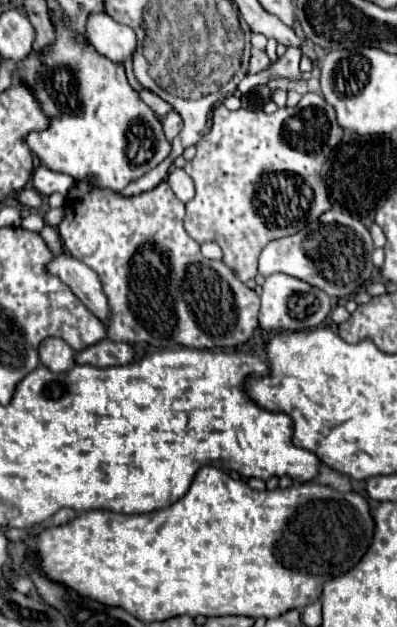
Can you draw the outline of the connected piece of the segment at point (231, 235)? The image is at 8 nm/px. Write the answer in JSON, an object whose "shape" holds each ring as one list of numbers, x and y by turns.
{"shape":[[306,93,296,107,282,107,274,113,252,107,230,111,218,105,212,111,210,131,196,145,196,157,184,167,196,185,194,199,186,203,186,233,198,243,216,241,222,247,224,263,238,271,238,279,254,279,260,251,270,241,298,233,330,209,328,189,320,171,342,133,334,109,318,93]]}

